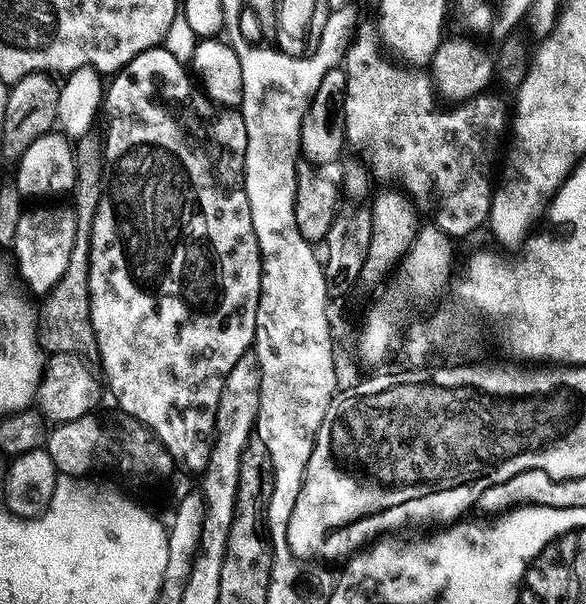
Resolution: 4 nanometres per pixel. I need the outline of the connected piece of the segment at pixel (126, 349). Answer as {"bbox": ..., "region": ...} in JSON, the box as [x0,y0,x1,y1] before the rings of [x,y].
{"bbox":[89,46,263,474],"region":[[[163,46],[137,54],[137,58],[130,60],[120,72],[114,73],[110,80],[101,107],[102,119],[107,119],[107,133],[101,136],[105,183],[103,197],[93,218],[89,264],[91,325],[95,330],[97,354],[103,358],[107,384],[123,411],[122,415],[139,421],[155,440],[164,445],[179,468],[188,468],[199,474],[209,462],[212,440],[215,439],[217,406],[227,375],[237,365],[237,360],[251,350],[255,343],[263,263],[249,212],[249,198],[245,194],[245,122],[238,111],[207,99],[197,87],[192,73]]]}

